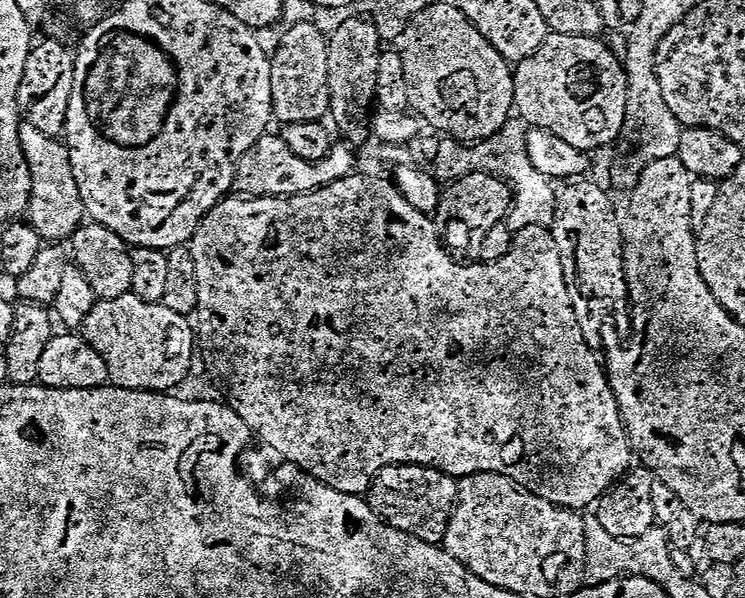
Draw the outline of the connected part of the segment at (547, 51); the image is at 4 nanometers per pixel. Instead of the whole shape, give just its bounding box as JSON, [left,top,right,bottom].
[515,37,630,154]

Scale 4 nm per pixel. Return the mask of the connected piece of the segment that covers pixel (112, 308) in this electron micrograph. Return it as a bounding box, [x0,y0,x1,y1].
[82,294,198,394]

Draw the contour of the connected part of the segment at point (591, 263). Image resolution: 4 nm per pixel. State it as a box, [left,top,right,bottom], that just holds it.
[550,178,630,350]

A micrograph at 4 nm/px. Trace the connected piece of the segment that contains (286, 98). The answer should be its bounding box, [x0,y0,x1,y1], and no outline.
[271,22,331,125]

